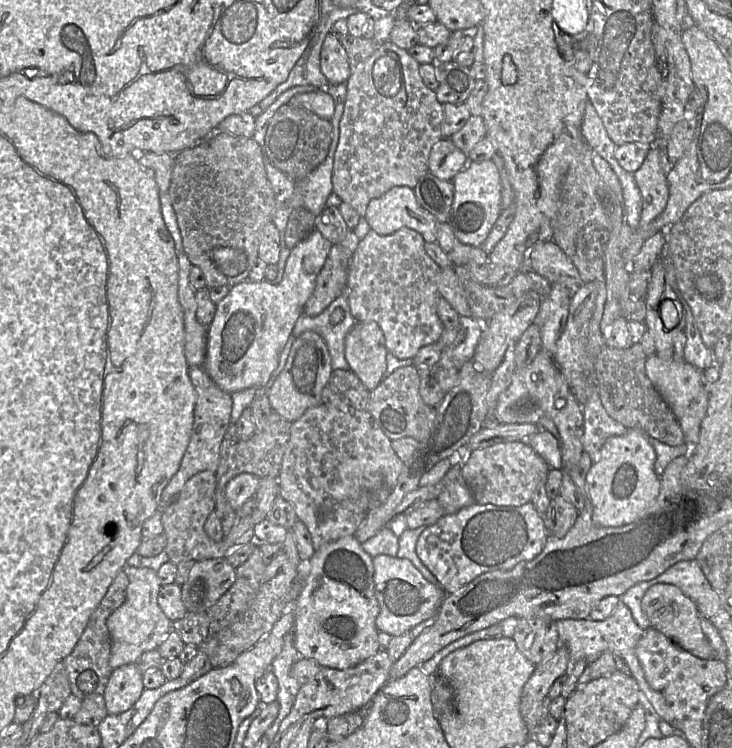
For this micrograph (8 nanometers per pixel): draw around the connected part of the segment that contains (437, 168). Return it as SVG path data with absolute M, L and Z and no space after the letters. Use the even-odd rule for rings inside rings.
M442 138L432 147L428 171L441 180L453 181L469 161L468 156L450 138Z

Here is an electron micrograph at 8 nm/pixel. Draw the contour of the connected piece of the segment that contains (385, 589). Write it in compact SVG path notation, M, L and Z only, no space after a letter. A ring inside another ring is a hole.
M385 554L373 558L375 595L379 604L376 627L391 636L410 632L418 624L433 620L447 595L437 584L427 581L407 559Z

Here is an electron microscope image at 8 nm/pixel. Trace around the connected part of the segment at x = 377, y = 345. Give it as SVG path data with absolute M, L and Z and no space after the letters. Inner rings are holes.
M373 321L356 322L345 337L349 369L363 385L374 390L385 377L387 348L383 331Z

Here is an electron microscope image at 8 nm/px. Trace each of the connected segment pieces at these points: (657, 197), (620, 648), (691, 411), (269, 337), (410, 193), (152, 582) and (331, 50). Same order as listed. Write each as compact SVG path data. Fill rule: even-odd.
M652 145L642 165L633 173L642 200L639 227L647 226L663 212L667 205L669 166L664 146Z
M620 601L605 620L563 619L557 620L556 625L560 644L567 647L571 664L579 660L585 660L588 664L592 663L605 651L610 651L614 656L621 657L626 662L640 690L645 693L661 720L670 723L678 732L674 726L674 715L665 697L661 692L652 689L646 681L644 671L636 655L636 644L643 635L643 629L636 623L630 609L623 602Z
M657 354L646 358L645 370L648 378L678 420L685 443L696 444L699 440L701 422L706 415L709 401L708 390L702 384L702 370L685 360L665 360L658 357Z
M318 230L312 231L290 250L280 283L274 285L265 280L246 280L231 287L228 295L216 305L216 312L207 332L204 368L222 391L231 394L248 388L269 389L270 379L279 363L279 355L297 319L304 313L304 306L313 292L316 278L332 245Z
M395 186L381 196L372 199L365 218L377 234L393 234L401 228L418 232L425 242L437 241L437 220L418 203L414 190Z
M125 566L123 571L129 579L125 601L106 622L111 638L109 664L112 670L123 665L136 664L144 652L158 649L173 629L173 623L158 605L157 597L162 585L157 571L139 566Z
M332 32L327 34L322 44L320 68L329 85L344 83L350 77L351 67L346 50Z

